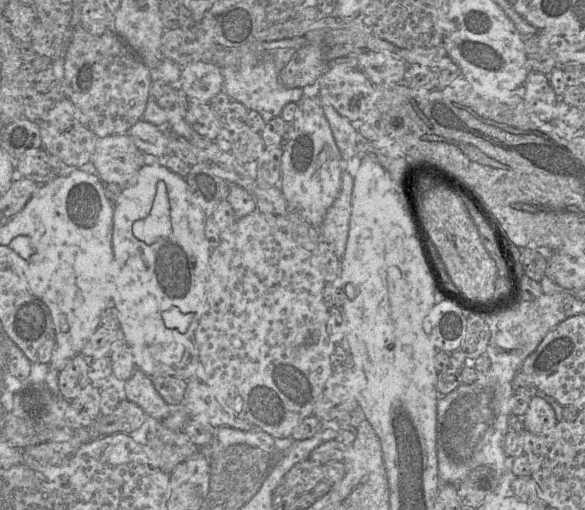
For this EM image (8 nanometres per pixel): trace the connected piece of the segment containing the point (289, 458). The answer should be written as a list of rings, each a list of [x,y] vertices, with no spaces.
[[[321,429],[313,437],[306,440],[277,440],[279,449],[282,449],[280,460],[274,464],[270,472],[271,476],[267,476],[269,481],[272,479],[272,487],[280,485],[283,482],[284,476],[297,463],[308,459],[312,451],[321,444],[335,440],[338,433],[332,429]]]

